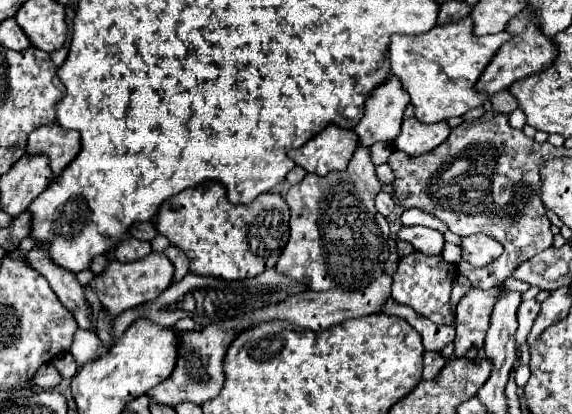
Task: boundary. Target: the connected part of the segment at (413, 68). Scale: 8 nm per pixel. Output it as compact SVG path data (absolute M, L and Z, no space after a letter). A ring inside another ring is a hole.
M471 18L445 26L435 26L419 36L391 36L389 60L391 72L409 92L415 116L421 122L441 122L451 116L463 116L467 110L483 106L485 98L473 90L473 84L493 58L493 54L511 38L507 32L491 36L473 36Z

